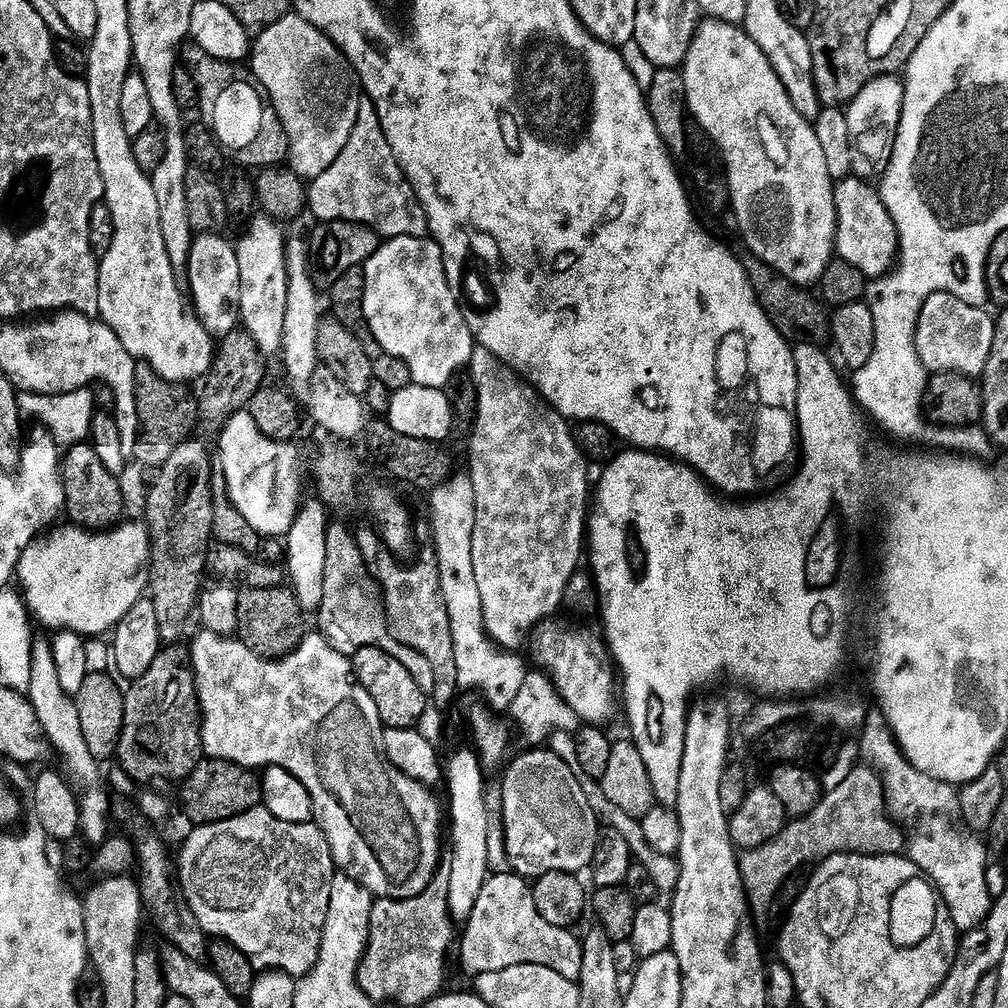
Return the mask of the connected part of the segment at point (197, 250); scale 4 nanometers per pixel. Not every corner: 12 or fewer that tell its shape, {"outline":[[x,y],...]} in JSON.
{"outline":[[193,239],[186,275],[213,338],[241,323],[236,245]]}

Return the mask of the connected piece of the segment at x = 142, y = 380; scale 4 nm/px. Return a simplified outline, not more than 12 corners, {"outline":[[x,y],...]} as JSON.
{"outline":[[135,368],[132,458],[159,469],[194,432],[198,398]]}

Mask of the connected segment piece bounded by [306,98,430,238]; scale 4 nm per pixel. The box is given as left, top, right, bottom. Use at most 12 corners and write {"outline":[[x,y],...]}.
{"outline":[[374,102],[307,185],[320,222],[429,235]]}

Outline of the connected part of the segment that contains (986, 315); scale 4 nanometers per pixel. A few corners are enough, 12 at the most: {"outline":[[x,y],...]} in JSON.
{"outline":[[938,292],[915,347],[930,374],[983,377],[996,320]]}

